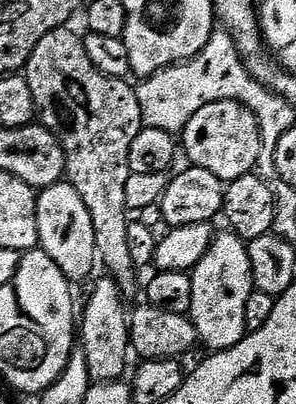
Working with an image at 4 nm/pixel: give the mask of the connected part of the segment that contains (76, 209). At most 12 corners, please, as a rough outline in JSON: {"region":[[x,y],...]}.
{"region":[[71,182],[36,195],[39,249],[69,282],[98,266],[94,220]]}

